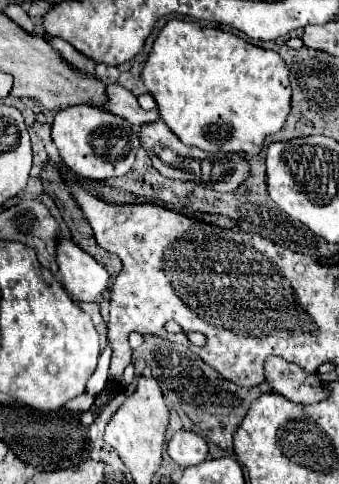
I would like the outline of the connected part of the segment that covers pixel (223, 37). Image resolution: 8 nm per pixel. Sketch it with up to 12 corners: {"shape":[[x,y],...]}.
{"shape":[[172,19],[142,81],[190,147],[256,157],[284,59]]}

